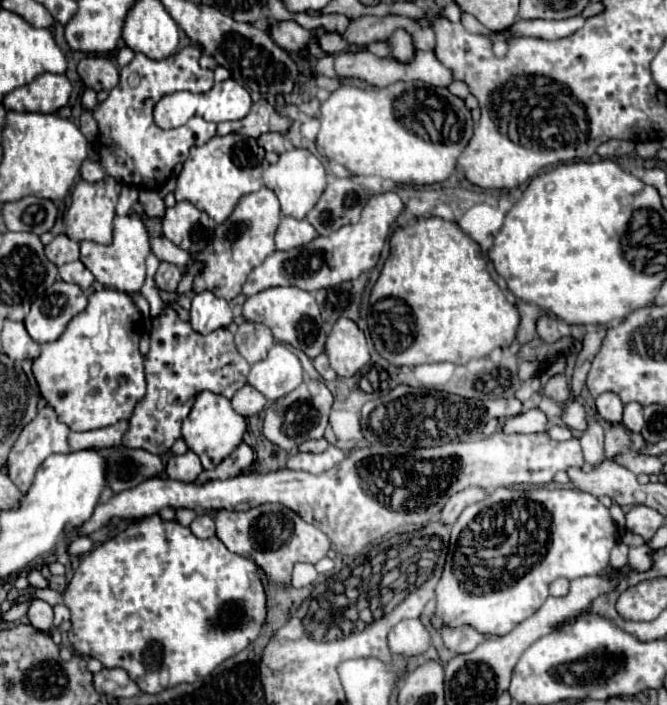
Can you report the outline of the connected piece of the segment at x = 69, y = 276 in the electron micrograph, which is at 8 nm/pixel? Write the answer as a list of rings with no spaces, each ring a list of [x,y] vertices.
[[[73,261],[73,263],[65,263],[59,267],[59,277],[67,283],[75,283],[81,289],[91,287],[93,283],[93,275],[91,271],[81,263],[81,261]]]

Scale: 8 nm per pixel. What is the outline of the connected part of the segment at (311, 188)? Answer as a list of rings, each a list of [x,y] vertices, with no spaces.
[[[289,149],[281,153],[279,161],[263,173],[263,183],[271,187],[271,191],[275,191],[275,195],[279,197],[283,215],[305,219],[305,215],[319,201],[319,195],[323,193],[327,185],[327,173],[323,163],[315,155],[311,155],[307,149]]]

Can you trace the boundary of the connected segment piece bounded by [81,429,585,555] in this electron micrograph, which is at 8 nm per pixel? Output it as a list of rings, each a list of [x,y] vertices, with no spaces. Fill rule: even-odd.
[[[501,429],[481,441],[447,443],[431,449],[371,445],[353,451],[343,459],[343,463],[339,463],[339,467],[333,467],[323,475],[283,469],[263,475],[243,473],[235,479],[207,481],[203,485],[179,483],[163,477],[147,479],[147,483],[113,495],[107,503],[97,505],[91,519],[81,527],[81,533],[89,535],[101,529],[111,517],[143,519],[159,513],[163,507],[247,511],[263,503],[281,503],[301,515],[307,523],[319,527],[329,537],[331,547],[337,553],[355,555],[359,549],[397,527],[423,527],[437,521],[447,499],[465,487],[483,487],[489,495],[499,487],[543,487],[557,471],[565,471],[567,467],[583,467],[583,463],[583,451],[579,439],[575,437],[559,443],[547,433],[509,435]]]

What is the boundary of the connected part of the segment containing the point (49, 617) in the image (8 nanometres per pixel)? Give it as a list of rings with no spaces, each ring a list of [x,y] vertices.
[[[33,599],[27,611],[29,623],[39,631],[49,631],[53,627],[53,607],[41,599]]]

